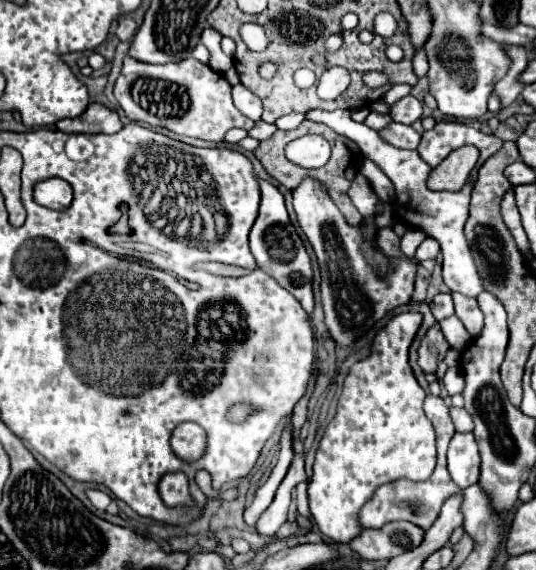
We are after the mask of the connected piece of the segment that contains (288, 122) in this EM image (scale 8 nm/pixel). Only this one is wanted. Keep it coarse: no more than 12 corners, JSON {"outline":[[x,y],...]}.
{"outline":[[292,113],[280,117],[274,125],[284,131],[296,129],[305,114]]}

